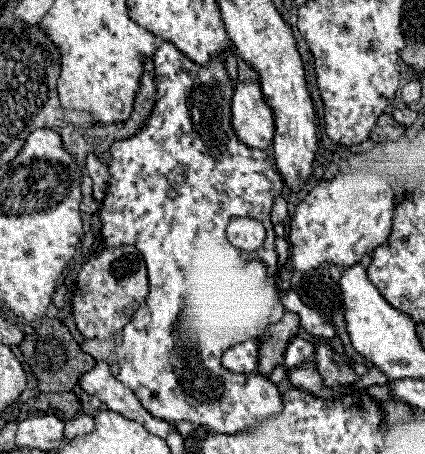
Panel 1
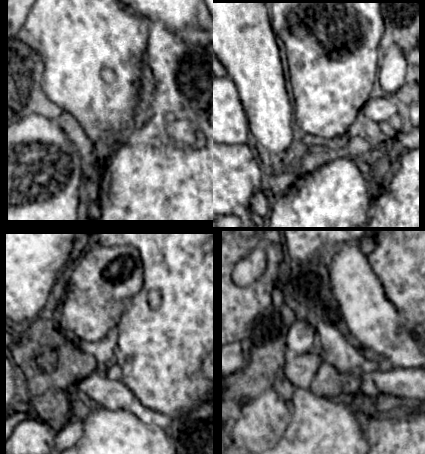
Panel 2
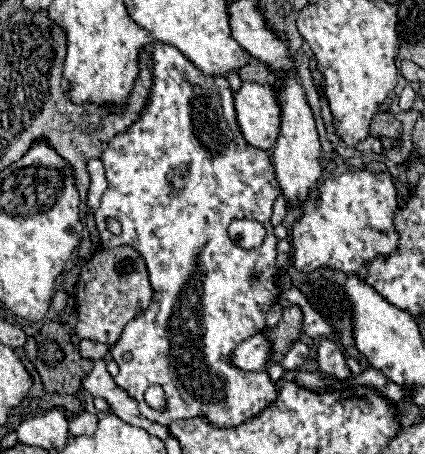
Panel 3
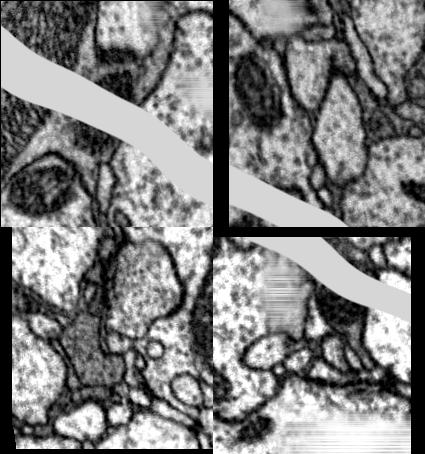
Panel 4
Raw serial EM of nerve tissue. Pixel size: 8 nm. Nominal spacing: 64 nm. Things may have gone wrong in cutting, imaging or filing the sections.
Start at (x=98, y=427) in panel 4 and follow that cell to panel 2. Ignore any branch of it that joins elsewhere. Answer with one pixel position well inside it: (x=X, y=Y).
(x=31, y=439)

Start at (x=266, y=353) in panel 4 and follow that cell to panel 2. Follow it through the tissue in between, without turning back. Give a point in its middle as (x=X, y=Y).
(x=226, y=360)

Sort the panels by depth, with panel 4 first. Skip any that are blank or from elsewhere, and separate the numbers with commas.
4, 3, 1, 2

